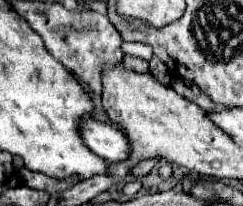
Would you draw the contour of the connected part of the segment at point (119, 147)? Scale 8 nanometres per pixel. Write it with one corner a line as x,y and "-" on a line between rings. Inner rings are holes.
83,117
79,123
79,135
83,137
85,145
95,155
103,157
107,163
127,159
129,139
119,127
105,121
97,121
93,117

